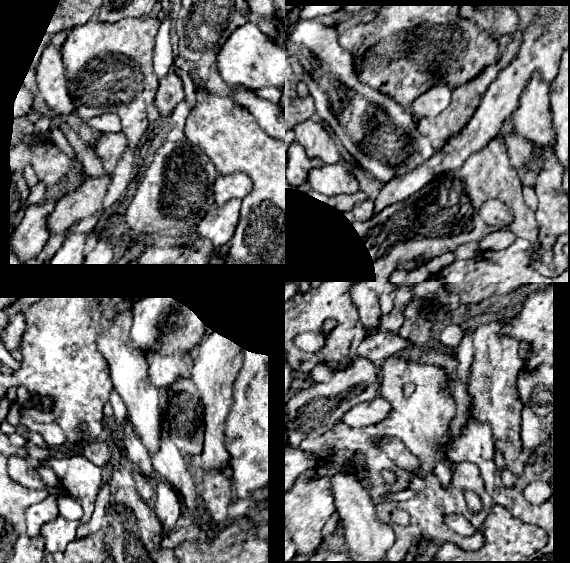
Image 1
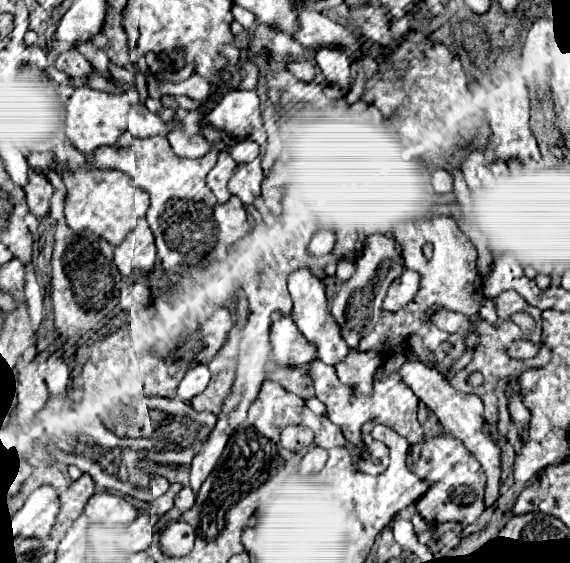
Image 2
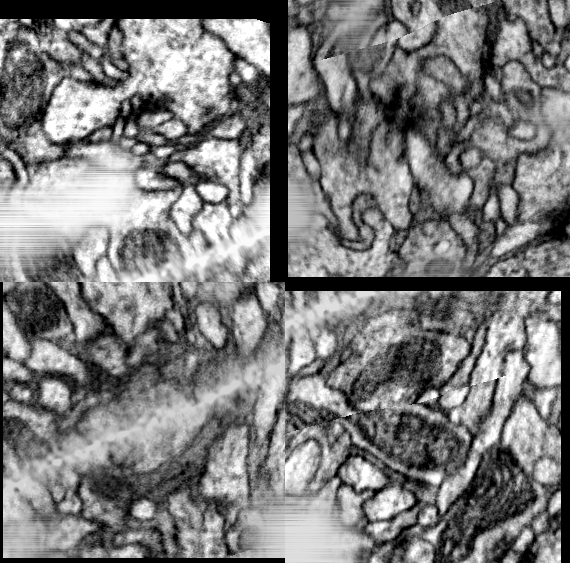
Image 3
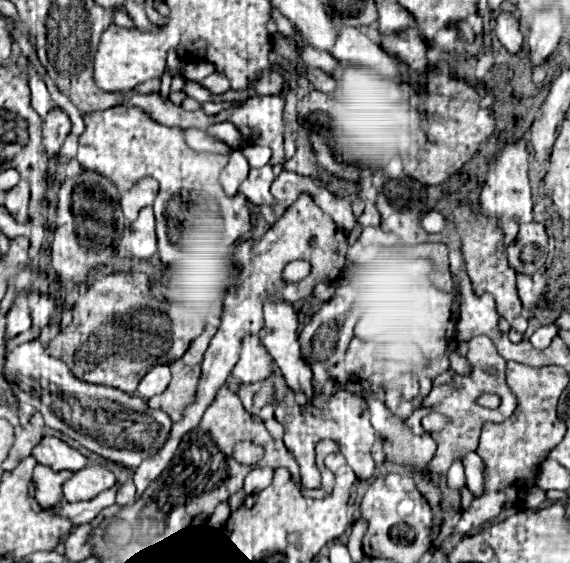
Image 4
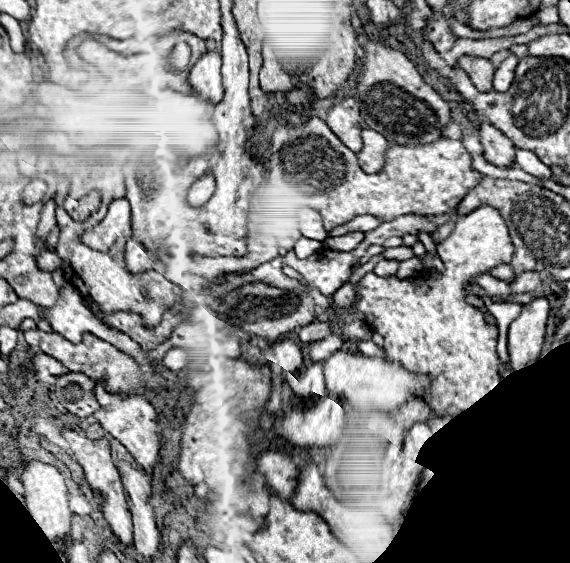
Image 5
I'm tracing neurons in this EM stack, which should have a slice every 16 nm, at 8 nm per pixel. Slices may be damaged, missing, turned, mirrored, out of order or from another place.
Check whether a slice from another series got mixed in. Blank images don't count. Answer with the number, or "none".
none

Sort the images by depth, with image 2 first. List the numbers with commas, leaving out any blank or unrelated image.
2, 1, 3, 4, 5

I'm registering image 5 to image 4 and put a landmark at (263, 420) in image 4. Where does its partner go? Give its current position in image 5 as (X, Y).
(163, 36)

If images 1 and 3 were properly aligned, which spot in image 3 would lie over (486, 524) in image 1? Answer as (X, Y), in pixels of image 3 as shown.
(543, 113)

